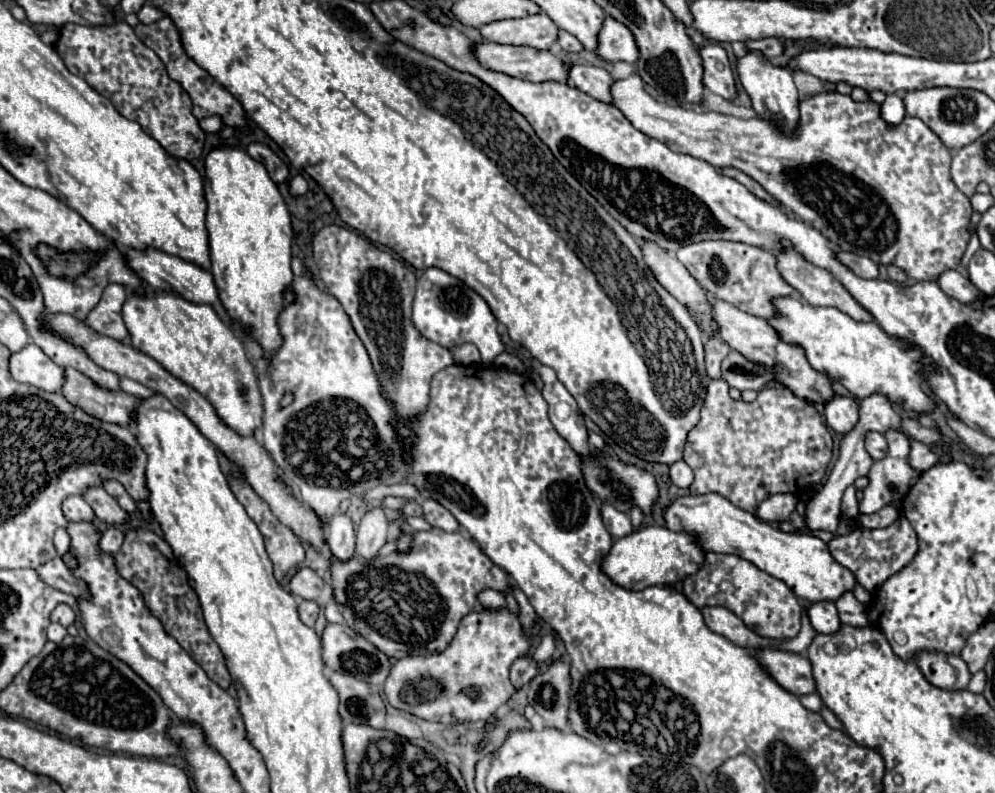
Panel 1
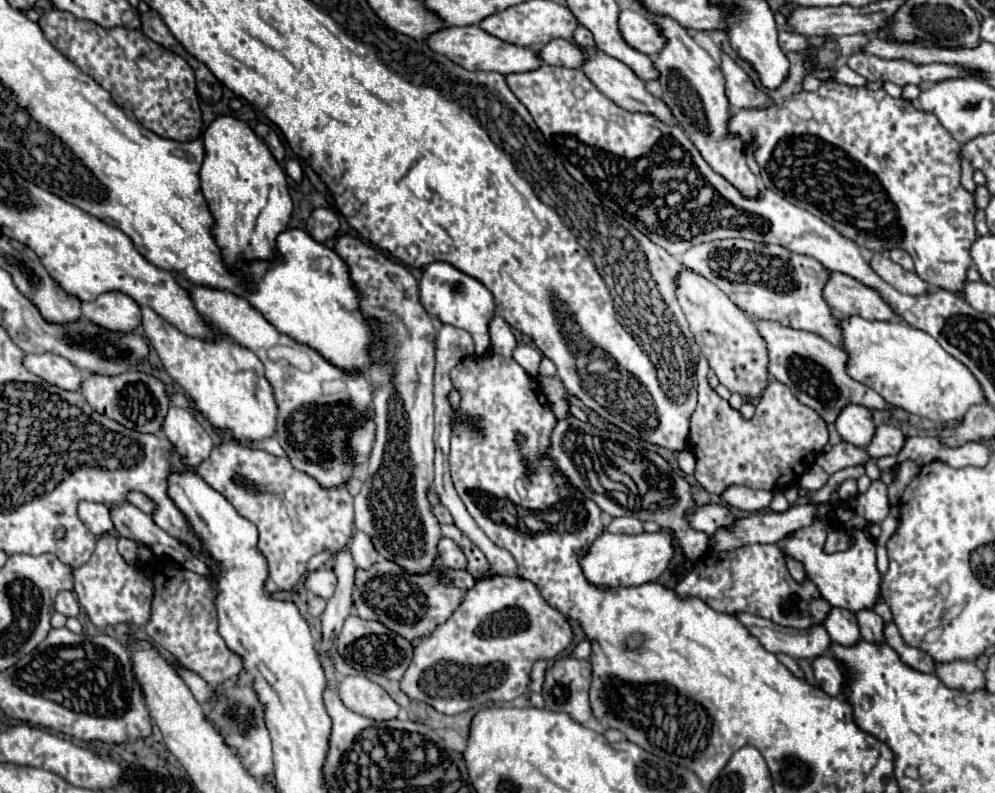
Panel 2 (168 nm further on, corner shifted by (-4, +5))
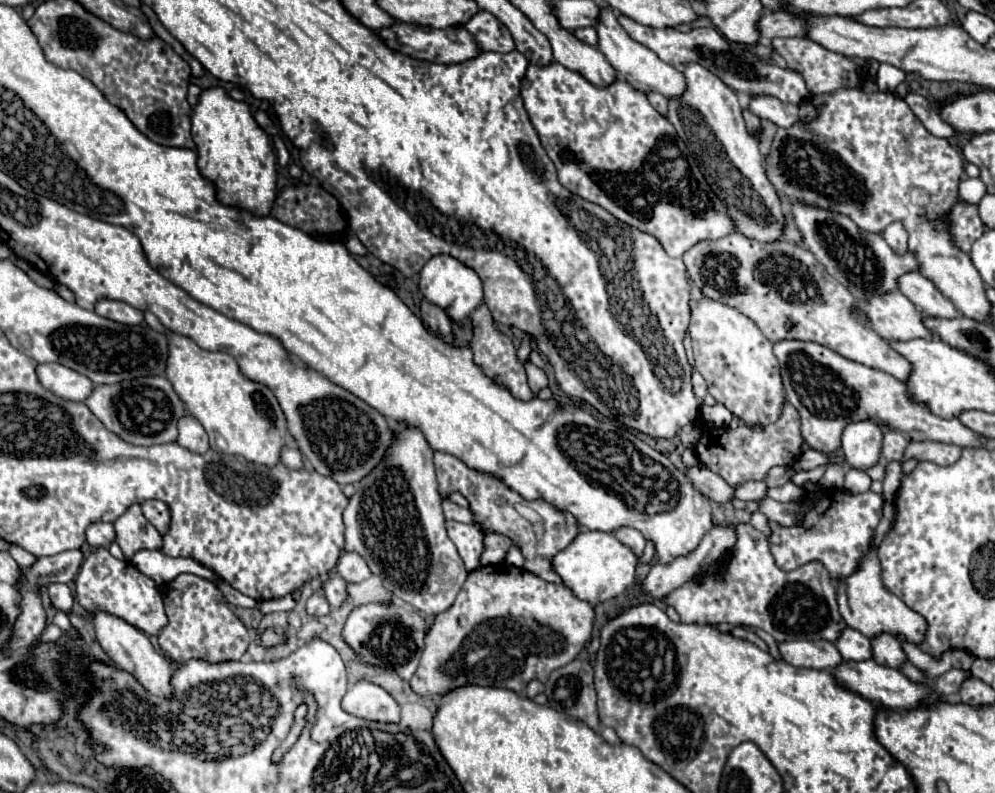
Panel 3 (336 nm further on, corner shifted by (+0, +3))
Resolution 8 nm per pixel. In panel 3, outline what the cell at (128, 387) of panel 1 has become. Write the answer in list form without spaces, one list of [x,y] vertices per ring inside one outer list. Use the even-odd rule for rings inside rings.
[[[285,447],[281,451],[281,461],[285,467],[289,469],[303,469],[305,467],[305,461],[303,461],[303,455],[297,451],[297,447]]]

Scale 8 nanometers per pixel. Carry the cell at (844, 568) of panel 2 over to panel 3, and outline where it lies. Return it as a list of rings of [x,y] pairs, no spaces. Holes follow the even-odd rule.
[[[871,549],[863,561],[861,561],[861,569],[851,575],[849,579],[841,579],[839,587],[837,587],[837,599],[839,599],[839,611],[843,615],[843,621],[861,631],[865,637],[873,639],[881,633],[889,633],[889,635],[903,635],[905,641],[909,643],[923,643],[925,641],[925,633],[927,633],[927,621],[923,615],[919,615],[917,611],[909,609],[899,597],[895,597],[891,591],[887,591],[881,583],[881,565],[877,559],[875,549]]]

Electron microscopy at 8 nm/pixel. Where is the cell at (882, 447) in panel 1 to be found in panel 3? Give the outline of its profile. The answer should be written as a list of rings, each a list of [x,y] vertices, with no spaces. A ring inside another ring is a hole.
[[[887,431],[883,437],[883,451],[881,455],[887,461],[901,461],[905,455],[905,447],[909,445],[907,437],[901,431]]]

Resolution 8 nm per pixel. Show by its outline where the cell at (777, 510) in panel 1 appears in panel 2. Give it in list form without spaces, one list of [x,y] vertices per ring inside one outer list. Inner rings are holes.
[[[735,485],[733,489],[727,489],[721,499],[725,499],[727,505],[735,507],[735,509],[741,509],[741,511],[749,511],[749,513],[755,513],[755,511],[763,511],[771,505],[771,499],[773,499],[773,491],[753,491],[749,487],[739,487]]]

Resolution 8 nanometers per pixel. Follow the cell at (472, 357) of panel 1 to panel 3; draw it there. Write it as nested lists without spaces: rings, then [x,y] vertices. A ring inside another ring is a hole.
[[[421,299],[419,309],[421,309],[423,323],[427,327],[431,327],[435,333],[439,333],[447,343],[451,343],[453,341],[453,335],[451,335],[451,321],[449,321],[447,313],[441,307],[429,303],[427,299]]]

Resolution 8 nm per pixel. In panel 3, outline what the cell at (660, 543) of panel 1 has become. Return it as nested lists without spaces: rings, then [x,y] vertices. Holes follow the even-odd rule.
[[[585,529],[573,539],[571,545],[551,559],[551,567],[577,599],[597,605],[597,601],[607,601],[625,593],[635,583],[637,559],[633,551],[621,545],[613,533]]]

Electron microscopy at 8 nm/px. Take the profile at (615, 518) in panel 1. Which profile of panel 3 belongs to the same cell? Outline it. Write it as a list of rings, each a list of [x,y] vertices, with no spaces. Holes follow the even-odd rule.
[[[623,527],[621,531],[615,531],[615,537],[617,537],[623,545],[627,545],[627,547],[635,553],[637,559],[641,559],[643,549],[645,549],[645,539],[643,539],[643,535],[641,535],[637,529]]]

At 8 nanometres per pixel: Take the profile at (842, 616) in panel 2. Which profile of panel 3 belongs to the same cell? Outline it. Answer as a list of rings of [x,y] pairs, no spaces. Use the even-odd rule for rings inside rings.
[[[847,627],[841,633],[835,647],[839,649],[839,653],[845,661],[867,661],[873,657],[871,641],[865,639],[865,635],[861,635],[859,631],[853,631],[851,627]]]

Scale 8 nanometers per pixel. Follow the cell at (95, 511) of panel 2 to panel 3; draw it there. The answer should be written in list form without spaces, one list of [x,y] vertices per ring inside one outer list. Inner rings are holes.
[[[91,523],[87,527],[87,543],[91,547],[109,547],[115,541],[113,523]]]

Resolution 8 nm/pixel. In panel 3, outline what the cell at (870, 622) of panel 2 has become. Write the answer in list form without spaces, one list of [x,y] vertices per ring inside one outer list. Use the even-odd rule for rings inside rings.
[[[879,635],[877,639],[871,641],[871,645],[873,645],[873,659],[883,667],[899,669],[907,661],[905,651],[901,649],[899,641],[893,635]]]

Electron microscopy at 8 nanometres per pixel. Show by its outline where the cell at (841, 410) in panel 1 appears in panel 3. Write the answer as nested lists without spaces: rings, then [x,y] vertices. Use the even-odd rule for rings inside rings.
[[[861,421],[861,423],[849,423],[843,431],[843,453],[845,461],[859,471],[867,471],[873,467],[881,457],[881,441],[883,433],[877,423],[873,421]]]

